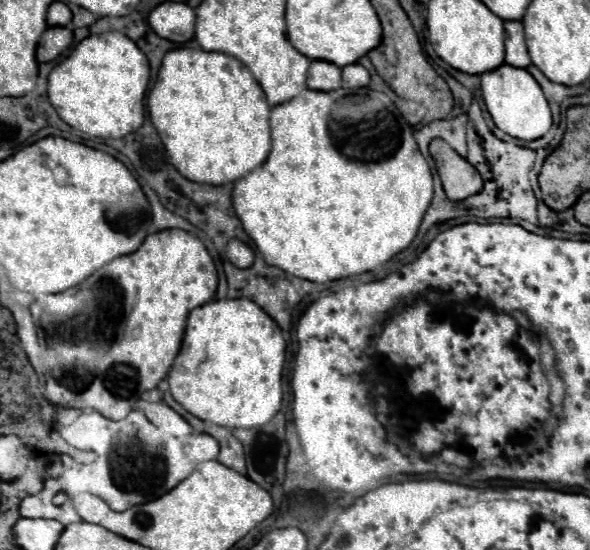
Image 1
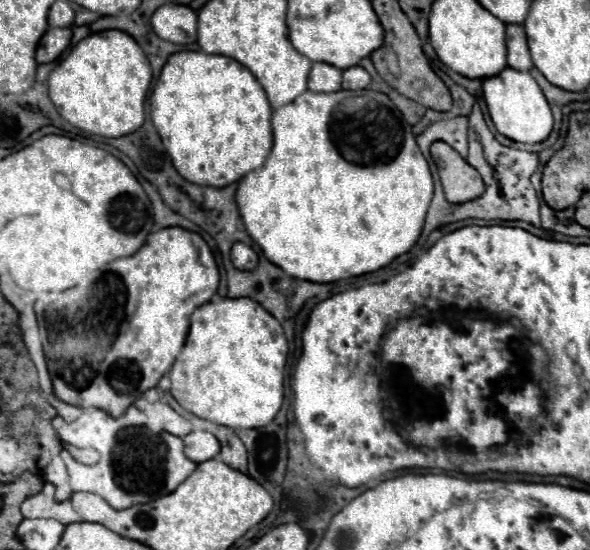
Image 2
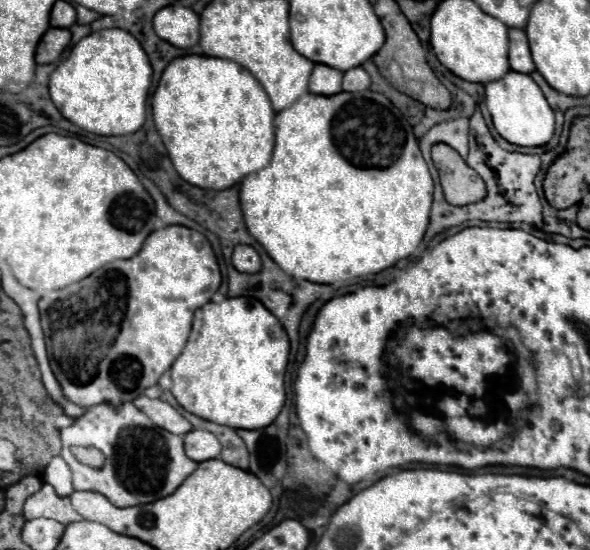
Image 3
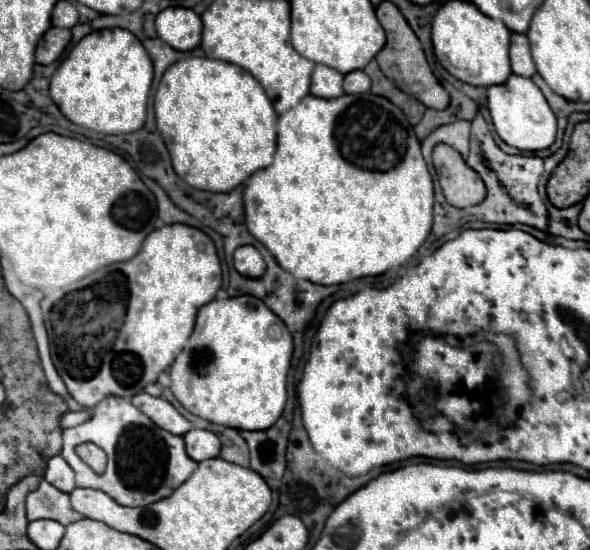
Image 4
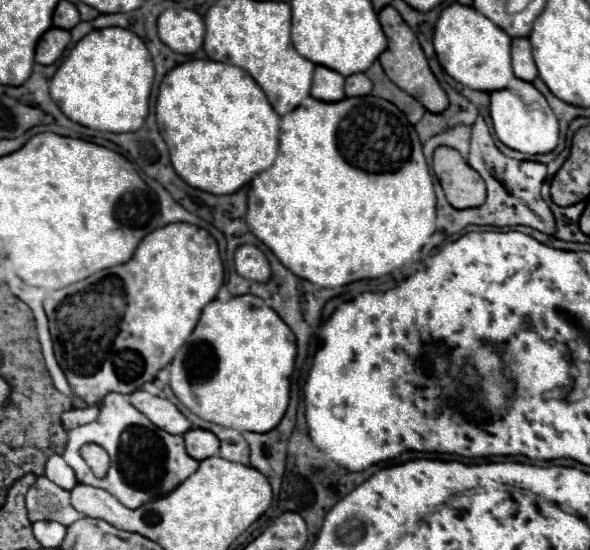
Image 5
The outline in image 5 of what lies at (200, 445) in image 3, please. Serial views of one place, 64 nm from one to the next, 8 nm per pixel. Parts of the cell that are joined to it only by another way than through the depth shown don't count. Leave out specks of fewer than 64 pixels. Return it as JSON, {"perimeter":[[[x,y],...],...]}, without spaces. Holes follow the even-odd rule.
{"perimeter":[[[192,428],[182,438],[184,438],[184,444],[186,444],[186,452],[194,460],[204,460],[204,458],[210,458],[210,456],[218,454],[220,440],[210,430]]]}

